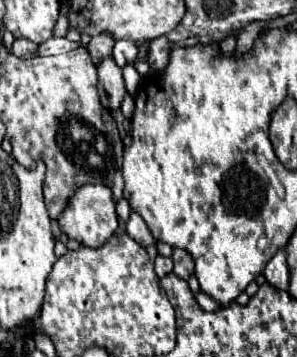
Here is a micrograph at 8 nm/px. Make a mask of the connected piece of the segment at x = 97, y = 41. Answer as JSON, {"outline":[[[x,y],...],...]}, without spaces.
{"outline":[[[102,32],[98,36],[92,36],[92,40],[88,42],[88,50],[90,50],[90,56],[92,56],[94,64],[98,64],[102,58],[110,56],[112,54],[112,46],[114,46],[112,34]]]}

